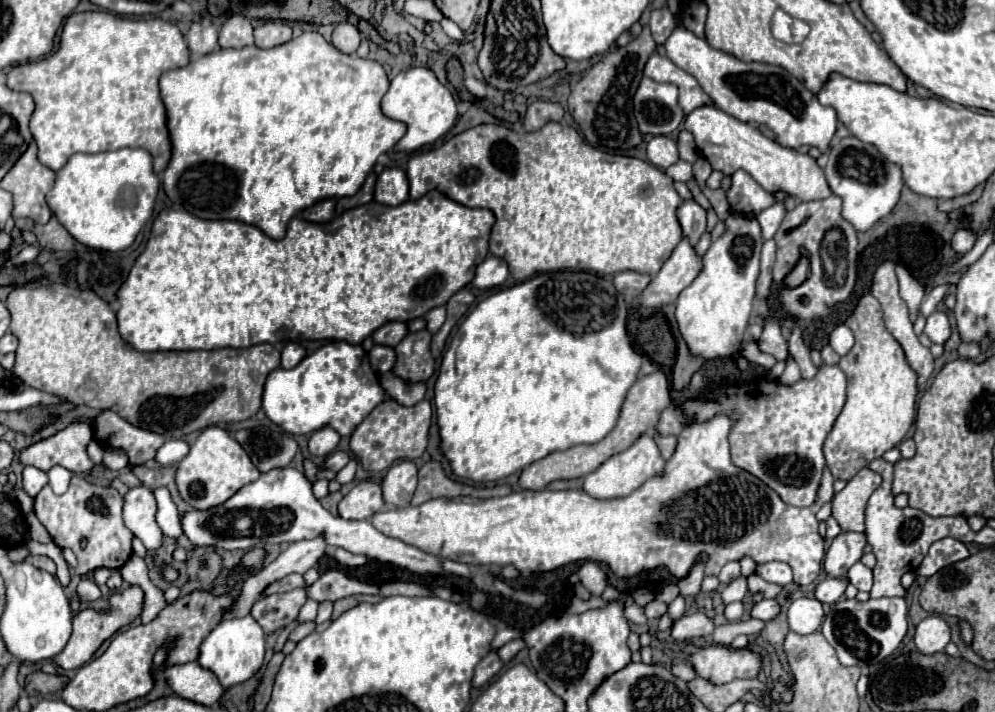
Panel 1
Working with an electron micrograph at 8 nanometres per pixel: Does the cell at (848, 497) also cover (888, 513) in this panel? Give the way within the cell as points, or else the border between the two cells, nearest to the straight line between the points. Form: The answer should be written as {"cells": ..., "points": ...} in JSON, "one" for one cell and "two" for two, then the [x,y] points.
{"cells":"two","points":[[865,533],[865,512],[868,501],[872,493],[882,484],[882,476],[867,467]]}

